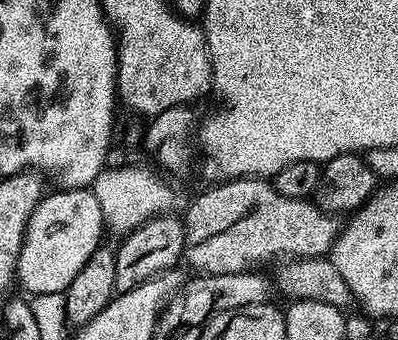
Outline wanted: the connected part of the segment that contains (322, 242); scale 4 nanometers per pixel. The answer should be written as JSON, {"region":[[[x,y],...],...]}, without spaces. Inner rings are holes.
{"region":[[[243,177],[218,181],[215,187],[202,191],[186,207],[184,222],[186,225],[186,249],[184,259],[187,264],[194,260],[194,237],[200,235],[220,235],[240,221],[248,219],[246,243],[242,251],[232,261],[210,267],[216,269],[216,275],[224,273],[240,273],[254,268],[262,269],[265,263],[271,265],[279,261],[292,259],[321,259],[329,252],[336,241],[340,230],[335,216],[329,211],[322,211],[317,203],[310,199],[284,197],[284,193],[276,193],[273,182],[262,177]]]}

